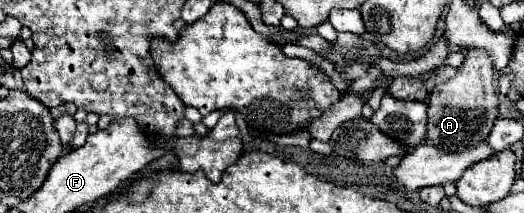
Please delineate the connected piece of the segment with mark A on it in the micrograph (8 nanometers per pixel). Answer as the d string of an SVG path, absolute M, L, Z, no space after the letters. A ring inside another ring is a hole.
M470 48L456 76L434 86L428 98L428 142L448 152L462 152L480 140L486 140L492 124L498 120L500 92L496 82L496 68L492 56L482 48ZM464 98L464 106L460 106Z

